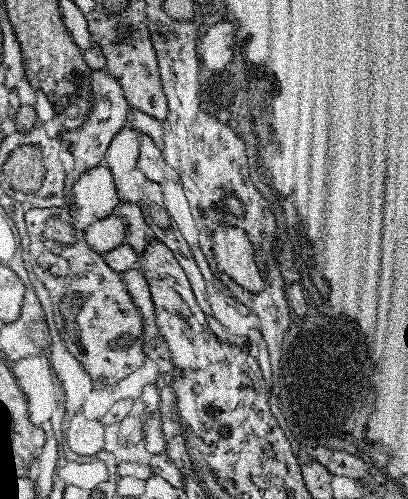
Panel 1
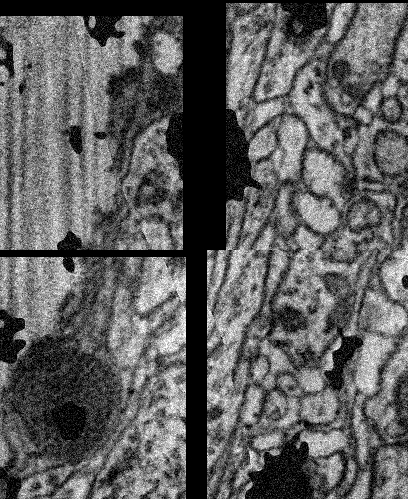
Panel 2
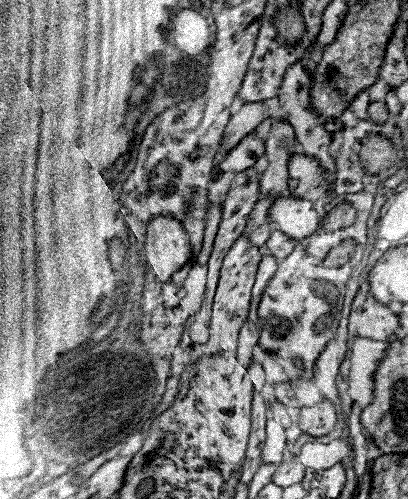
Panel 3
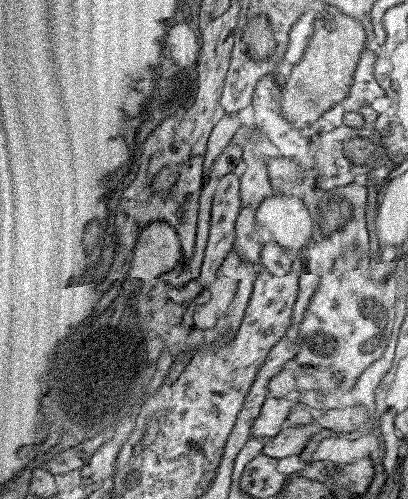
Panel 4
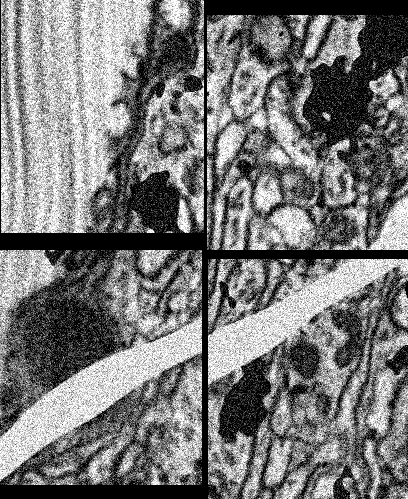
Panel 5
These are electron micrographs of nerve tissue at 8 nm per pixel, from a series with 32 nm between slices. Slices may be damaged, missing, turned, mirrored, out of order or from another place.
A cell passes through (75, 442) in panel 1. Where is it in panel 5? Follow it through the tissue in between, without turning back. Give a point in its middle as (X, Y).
(334, 451)

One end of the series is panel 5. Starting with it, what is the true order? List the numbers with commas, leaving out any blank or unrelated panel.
5, 4, 3, 2, 1

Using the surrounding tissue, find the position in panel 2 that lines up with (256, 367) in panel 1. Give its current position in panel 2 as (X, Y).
(149, 383)

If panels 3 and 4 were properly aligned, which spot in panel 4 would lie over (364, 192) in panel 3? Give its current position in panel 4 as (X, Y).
(354, 183)

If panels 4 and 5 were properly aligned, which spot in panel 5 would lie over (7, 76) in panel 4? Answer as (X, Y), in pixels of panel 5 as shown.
(30, 44)

